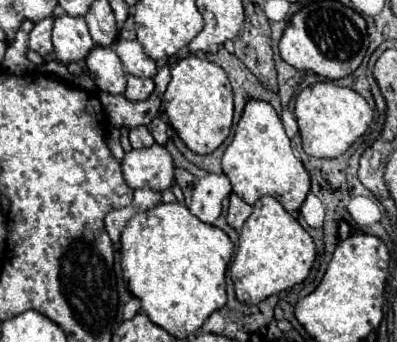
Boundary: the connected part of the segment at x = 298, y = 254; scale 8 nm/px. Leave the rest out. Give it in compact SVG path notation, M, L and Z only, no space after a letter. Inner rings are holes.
M260 197L254 203L252 215L242 225L238 253L230 267L238 301L246 305L256 305L274 293L302 283L308 277L314 259L314 241L300 227L300 223L274 197Z

